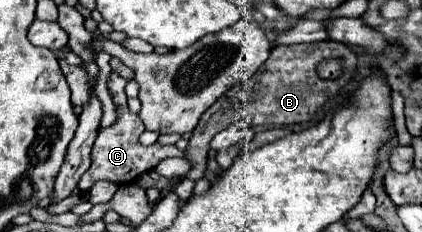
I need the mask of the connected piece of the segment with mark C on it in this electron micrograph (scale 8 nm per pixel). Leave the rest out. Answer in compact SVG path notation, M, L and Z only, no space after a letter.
M116 71L110 73L110 95L114 99L114 105L118 109L118 119L112 127L108 127L106 131L98 131L98 137L94 141L94 149L92 149L92 165L90 169L82 175L78 187L80 191L88 191L92 187L94 181L98 179L108 179L112 183L132 183L134 179L138 179L142 173L154 169L162 159L166 157L180 157L182 151L178 147L142 147L138 137L144 133L144 123L140 121L138 115L132 115L128 111L126 105L126 87L128 79L120 77Z

